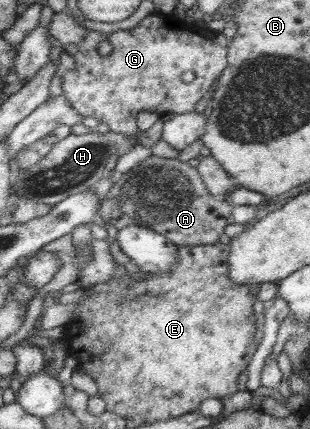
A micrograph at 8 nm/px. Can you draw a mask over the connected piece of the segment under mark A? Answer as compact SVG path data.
M149 157L139 165L135 165L128 173L115 172L113 186L103 199L98 214L106 223L117 229L128 225L140 225L155 230L167 237L176 246L214 245L219 242L227 225L227 217L231 217L232 205L227 200L213 196L204 185L197 168L178 159L163 159L163 157Z

